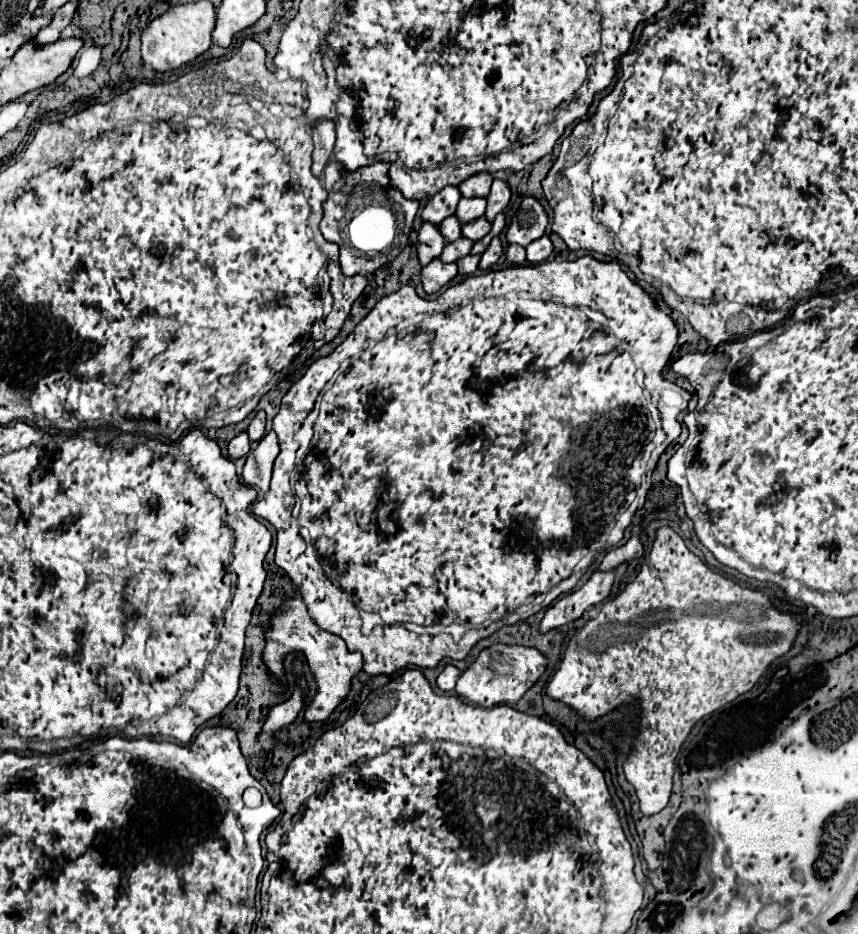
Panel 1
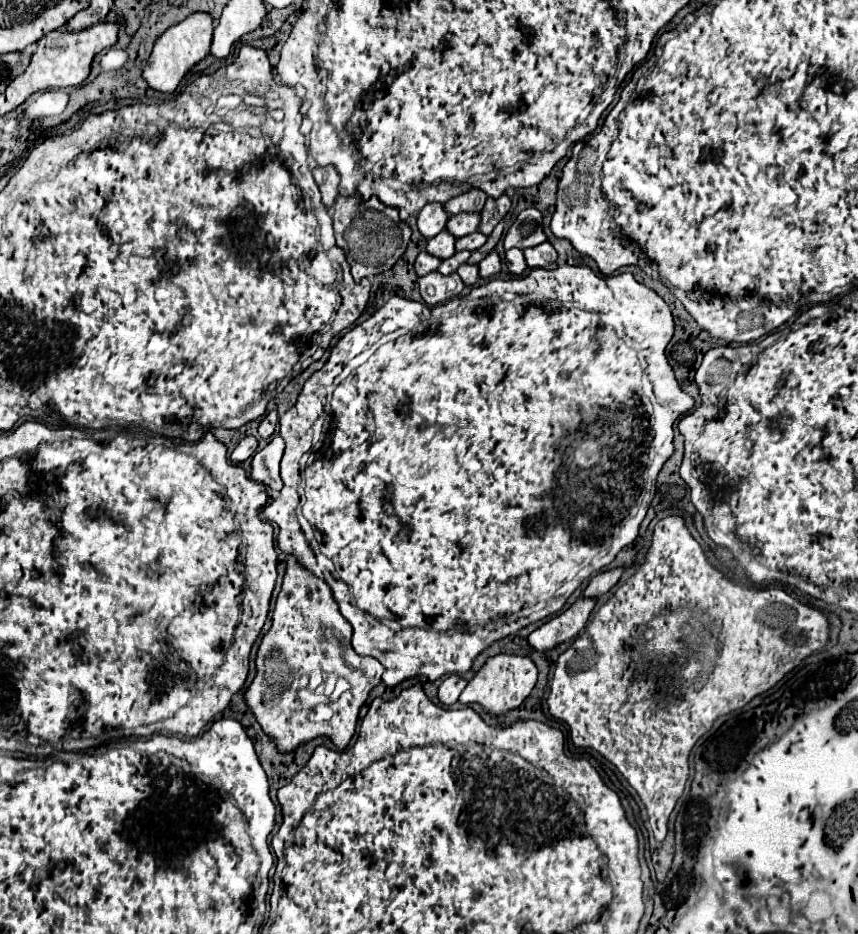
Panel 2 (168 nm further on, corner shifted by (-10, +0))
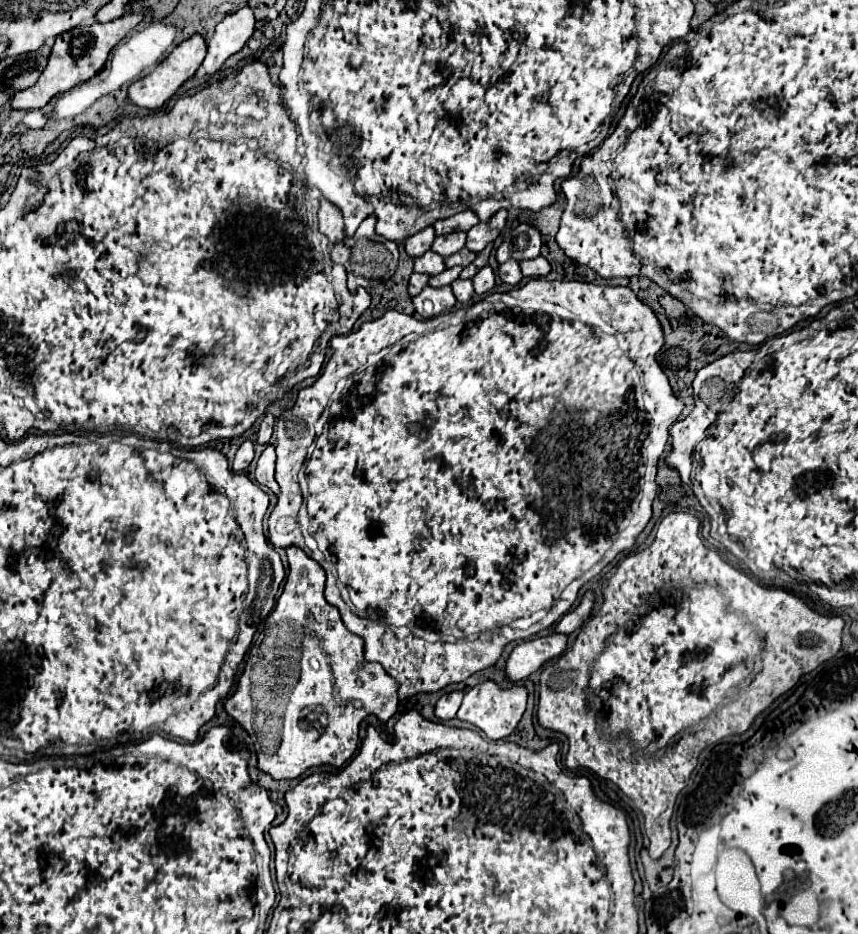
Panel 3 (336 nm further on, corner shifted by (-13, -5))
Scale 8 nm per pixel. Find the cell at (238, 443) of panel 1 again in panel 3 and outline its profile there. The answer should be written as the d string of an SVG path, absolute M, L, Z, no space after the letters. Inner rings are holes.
M245 441L241 447L239 447L239 451L237 451L237 455L235 455L235 459L233 459L233 471L245 471L249 465L251 465L251 461L253 461L253 443L251 441Z

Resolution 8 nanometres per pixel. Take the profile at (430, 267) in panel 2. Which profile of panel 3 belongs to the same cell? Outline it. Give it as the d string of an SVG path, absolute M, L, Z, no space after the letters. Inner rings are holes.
M413 273L411 279L409 279L409 295L415 297L417 293L421 293L421 289L427 285L429 281L429 275L423 275L423 273Z

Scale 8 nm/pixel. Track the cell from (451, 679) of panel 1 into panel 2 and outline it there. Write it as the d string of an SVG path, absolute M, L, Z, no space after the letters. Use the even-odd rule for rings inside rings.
M458 674L448 676L448 678L442 682L442 686L438 688L438 698L440 698L440 702L442 702L442 704L454 704L454 702L458 700L460 692L464 690L464 686L466 686L466 680L464 680L462 676L458 676Z

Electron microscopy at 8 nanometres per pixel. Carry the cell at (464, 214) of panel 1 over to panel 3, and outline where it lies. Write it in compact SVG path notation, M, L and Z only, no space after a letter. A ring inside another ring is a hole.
M453 231L453 233L449 233L449 235L437 237L437 239L433 241L433 245L431 245L431 251L435 251L435 253L441 255L441 257L449 257L449 255L453 255L455 251L459 251L461 247L465 247L465 233Z

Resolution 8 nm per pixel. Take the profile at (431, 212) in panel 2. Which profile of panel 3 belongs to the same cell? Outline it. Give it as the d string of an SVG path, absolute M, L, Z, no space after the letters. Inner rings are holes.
M427 227L427 229L415 233L413 237L409 237L409 239L405 241L405 253L407 253L409 257L413 257L413 259L415 259L415 257L421 257L421 253L429 251L433 239L435 239L433 227Z

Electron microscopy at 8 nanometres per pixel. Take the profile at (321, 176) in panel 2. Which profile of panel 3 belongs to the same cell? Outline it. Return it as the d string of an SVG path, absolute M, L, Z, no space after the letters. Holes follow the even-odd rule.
M325 197L319 199L319 231L329 239L331 245L341 243L345 233L343 233L343 217L335 205L331 205Z

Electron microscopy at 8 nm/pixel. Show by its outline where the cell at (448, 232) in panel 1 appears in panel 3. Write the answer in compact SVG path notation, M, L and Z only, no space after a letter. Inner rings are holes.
M427 251L425 255L417 257L415 259L415 267L413 267L413 273L427 273L427 275L439 275L445 271L445 263L443 263L443 257L433 253L433 251Z

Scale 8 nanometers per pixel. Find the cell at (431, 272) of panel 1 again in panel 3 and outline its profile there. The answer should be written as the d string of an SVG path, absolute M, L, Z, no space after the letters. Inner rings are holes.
M425 287L417 297L413 297L413 303L415 303L415 309L421 317L425 319L431 319L435 315L441 315L441 313L447 313L451 311L457 301L453 299L453 291L451 287Z

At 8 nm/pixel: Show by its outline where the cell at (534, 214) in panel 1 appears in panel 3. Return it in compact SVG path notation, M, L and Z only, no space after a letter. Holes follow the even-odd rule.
M517 225L509 237L503 239L499 249L495 251L497 263L505 263L507 259L523 261L523 259L535 259L541 251L541 235L531 225Z

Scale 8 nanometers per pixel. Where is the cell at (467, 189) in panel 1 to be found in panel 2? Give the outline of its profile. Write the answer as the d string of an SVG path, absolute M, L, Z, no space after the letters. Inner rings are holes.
M470 188L468 192L452 198L450 202L446 202L446 212L450 216L458 214L458 212L480 212L484 208L484 202L486 202L486 192L478 190L478 188Z

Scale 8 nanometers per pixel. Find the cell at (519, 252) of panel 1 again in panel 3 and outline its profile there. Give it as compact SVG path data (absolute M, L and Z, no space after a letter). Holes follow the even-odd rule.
M513 259L505 261L503 265L499 265L497 275L499 275L499 279L501 279L503 283L507 283L507 285L519 285L519 281L523 279L521 269L519 269L519 263L513 261Z

